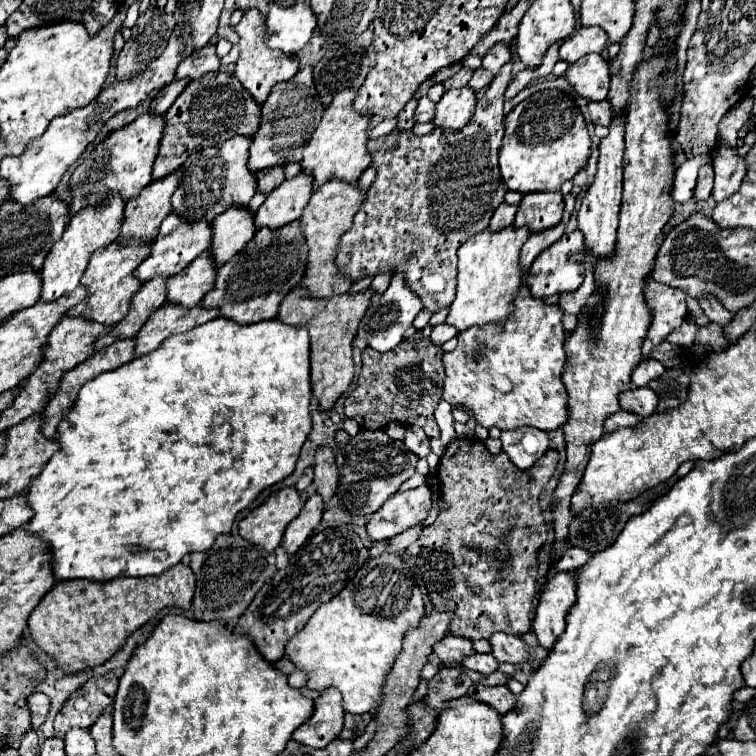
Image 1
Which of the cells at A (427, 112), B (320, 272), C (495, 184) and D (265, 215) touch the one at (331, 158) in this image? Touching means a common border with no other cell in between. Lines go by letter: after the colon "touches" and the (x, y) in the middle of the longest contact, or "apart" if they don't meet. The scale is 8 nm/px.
A: apart
B: touches (334, 178)
C: touches (369, 151)
D: touches (311, 176)

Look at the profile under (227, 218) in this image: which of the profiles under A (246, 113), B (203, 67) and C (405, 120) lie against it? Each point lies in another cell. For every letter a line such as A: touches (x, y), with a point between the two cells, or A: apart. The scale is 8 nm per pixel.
A: apart
B: apart
C: apart

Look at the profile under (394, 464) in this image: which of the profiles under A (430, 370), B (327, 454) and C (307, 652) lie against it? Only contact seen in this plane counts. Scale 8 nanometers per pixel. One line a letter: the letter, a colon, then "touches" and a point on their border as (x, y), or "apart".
A: touches (373, 430)
B: touches (338, 481)
C: apart

